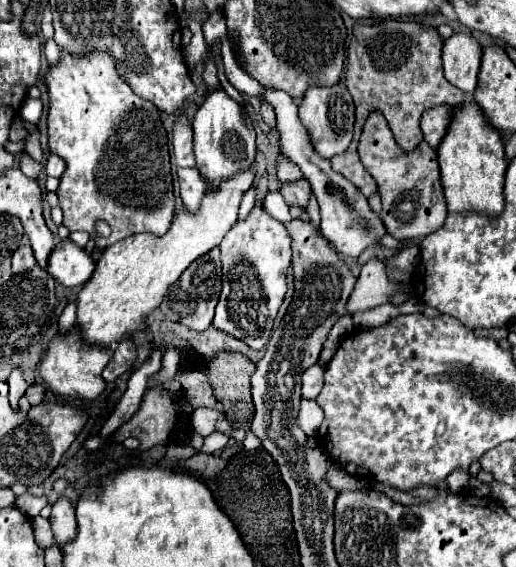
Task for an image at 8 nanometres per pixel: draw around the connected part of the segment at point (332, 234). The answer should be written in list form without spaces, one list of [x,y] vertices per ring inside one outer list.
[[[263,88],[263,100],[267,104],[271,104],[275,108],[275,130],[279,132],[279,152],[293,162],[295,166],[299,166],[303,178],[311,184],[311,190],[319,202],[321,208],[321,232],[323,236],[335,246],[337,252],[341,252],[347,258],[359,258],[359,254],[369,246],[369,244],[379,244],[377,236],[387,234],[385,226],[381,222],[379,216],[375,216],[367,204],[367,198],[345,178],[339,176],[337,172],[331,170],[329,160],[323,160],[321,156],[317,156],[313,144],[311,144],[311,136],[307,132],[307,128],[303,128],[299,116],[297,116],[297,104],[295,100],[287,94],[281,92],[279,88]]]

